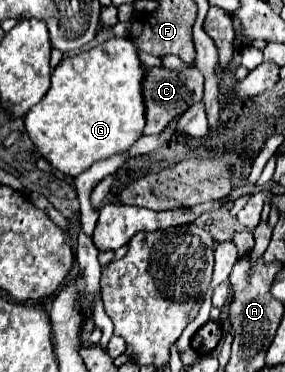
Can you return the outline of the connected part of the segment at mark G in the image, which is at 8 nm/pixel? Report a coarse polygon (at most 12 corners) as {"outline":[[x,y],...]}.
{"outline":[[127,38],[63,60],[25,116],[57,170],[127,152],[147,124]]}

